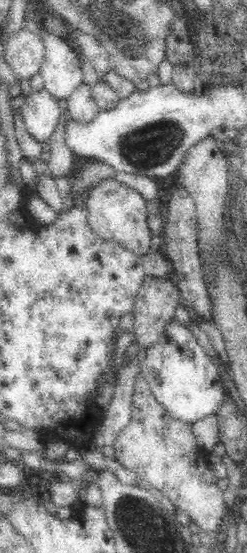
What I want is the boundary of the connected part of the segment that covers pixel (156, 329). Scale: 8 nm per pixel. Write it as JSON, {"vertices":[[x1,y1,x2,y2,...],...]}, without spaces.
{"vertices":[[146,275,141,283,141,287,137,291,131,311,133,317,135,317,135,323,131,330,135,334,134,345,139,350,152,348,159,341,161,335,165,333,165,329,168,329,169,325,176,322,177,316,175,316,175,311,177,311,177,307,180,305,182,305,182,299,173,281,165,277]]}

